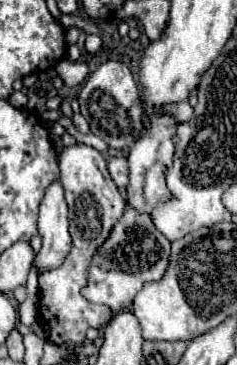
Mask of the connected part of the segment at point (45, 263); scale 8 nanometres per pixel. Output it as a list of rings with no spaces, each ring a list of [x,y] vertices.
[[[56,180],[46,190],[46,196],[40,202],[38,232],[42,236],[42,248],[36,252],[36,258],[34,258],[34,266],[38,274],[42,274],[44,270],[54,270],[66,260],[72,248],[68,226],[70,226],[68,206],[64,200],[62,186]]]

